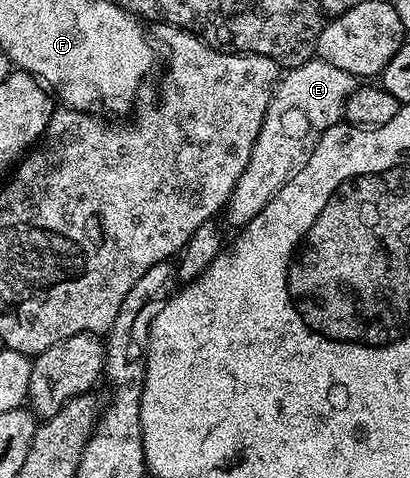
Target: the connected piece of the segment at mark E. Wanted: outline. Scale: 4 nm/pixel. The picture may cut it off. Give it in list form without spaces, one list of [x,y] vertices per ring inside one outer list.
[[[315,57],[283,72],[266,109],[258,139],[254,141],[250,161],[228,198],[226,216],[230,226],[242,229],[251,219],[258,217],[258,213],[262,213],[264,206],[292,178],[297,166],[307,160],[326,128],[344,119],[348,94],[357,86],[357,76],[334,69],[334,65],[326,65],[326,61]]]

